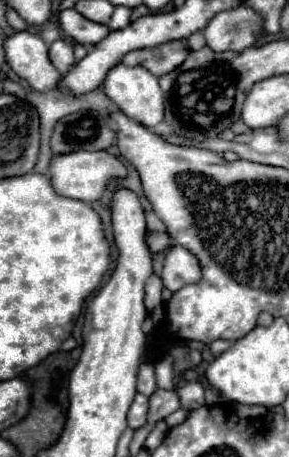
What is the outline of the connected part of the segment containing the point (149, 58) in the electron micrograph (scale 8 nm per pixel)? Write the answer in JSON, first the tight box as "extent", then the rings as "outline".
{"extent":[123,40,189,76],"outline":[[[173,40],[173,42],[165,42],[149,50],[133,50],[133,54],[125,54],[123,64],[145,66],[155,76],[163,76],[175,70],[177,66],[181,66],[187,54],[189,54],[187,40]]]}

